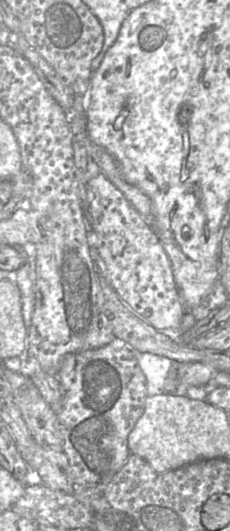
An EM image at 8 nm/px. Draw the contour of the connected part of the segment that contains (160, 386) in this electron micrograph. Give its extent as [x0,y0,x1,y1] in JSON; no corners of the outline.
[133,350,173,395]

